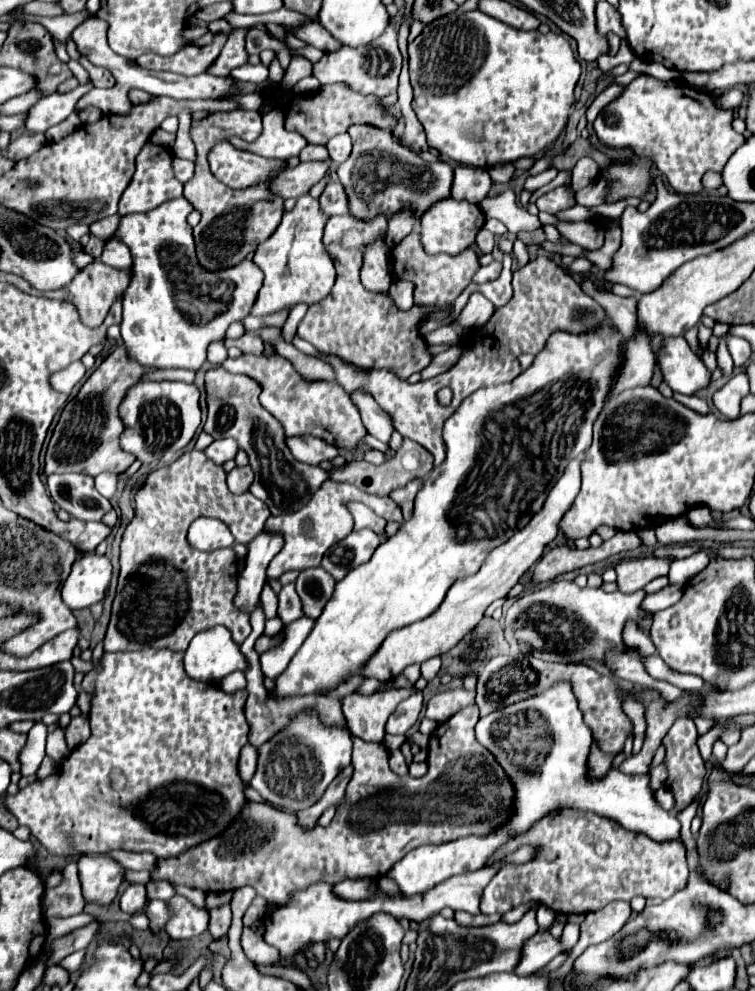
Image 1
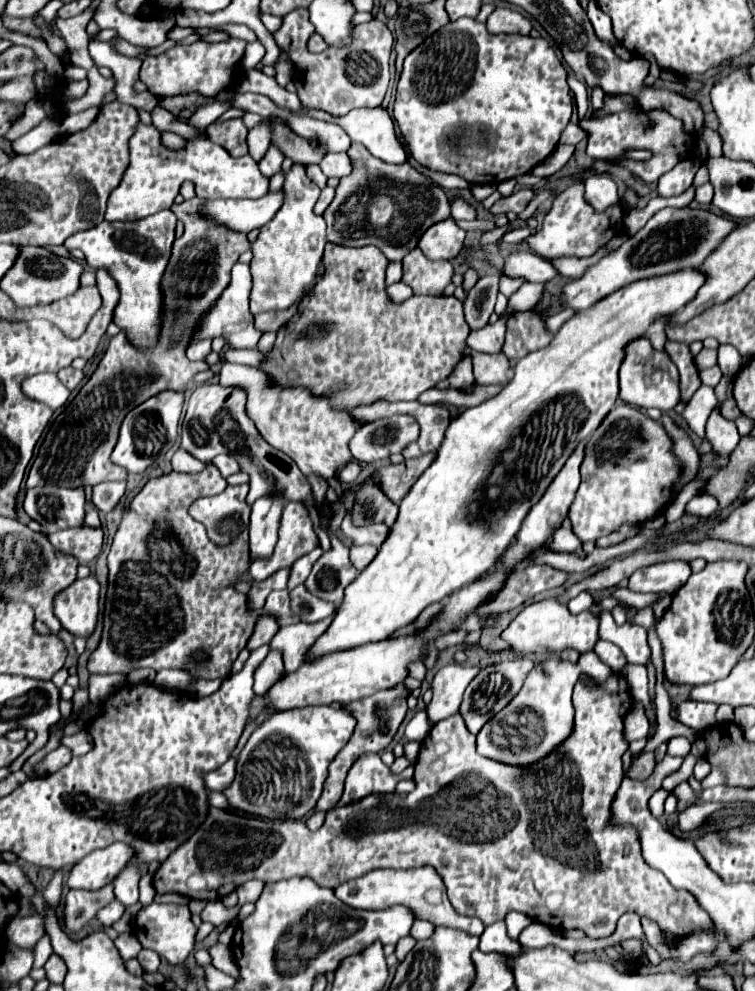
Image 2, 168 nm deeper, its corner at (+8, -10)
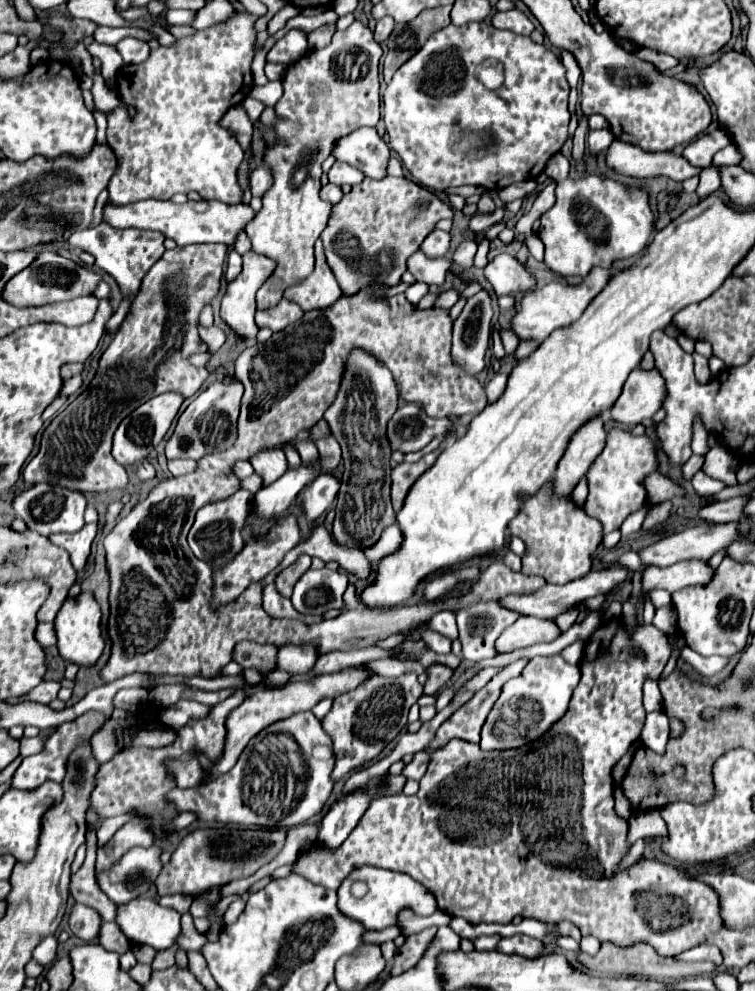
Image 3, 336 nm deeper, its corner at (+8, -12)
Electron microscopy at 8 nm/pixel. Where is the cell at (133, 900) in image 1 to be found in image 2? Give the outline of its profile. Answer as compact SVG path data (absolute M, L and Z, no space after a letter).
M112 900L108 906L104 906L104 908L96 914L96 918L98 918L104 926L112 926L116 920L120 920L122 914L124 914L124 906L122 906L122 902Z

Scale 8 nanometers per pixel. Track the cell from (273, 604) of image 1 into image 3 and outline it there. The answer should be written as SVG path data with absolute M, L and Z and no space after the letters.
M240 642L234 652L232 652L232 660L238 662L244 670L246 668L256 668L262 678L268 676L270 672L274 672L278 668L278 658L276 658L276 648L268 646L268 644L254 644L254 642Z

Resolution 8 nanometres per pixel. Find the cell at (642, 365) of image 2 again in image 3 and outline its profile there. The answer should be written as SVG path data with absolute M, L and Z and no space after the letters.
M634 368L622 388L622 394L610 408L610 420L628 426L652 418L660 410L664 392L664 380L656 370L646 372Z

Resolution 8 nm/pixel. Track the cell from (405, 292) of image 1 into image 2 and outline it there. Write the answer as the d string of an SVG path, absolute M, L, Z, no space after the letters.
M398 282L398 284L388 286L386 292L388 292L388 296L390 296L390 300L392 300L394 304L402 304L404 300L408 300L408 298L414 294L412 288L410 288L408 284L404 284L404 282Z

